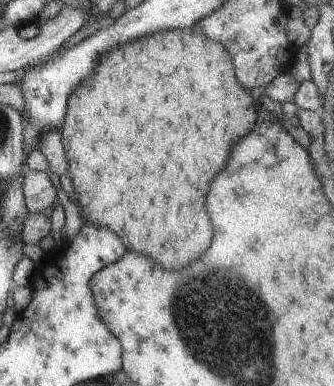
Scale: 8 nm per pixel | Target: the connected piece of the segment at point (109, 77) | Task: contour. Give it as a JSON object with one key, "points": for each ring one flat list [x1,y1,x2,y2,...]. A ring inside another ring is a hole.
{"points":[[197,29,161,30,155,34,147,34,137,40,131,40,131,42,123,42,121,46,109,50,99,62,95,62,95,72,91,76,87,76,81,84,77,84,73,94,69,96,60,130,66,158,70,165,69,177,75,188,74,202,79,204,79,210,81,210,85,222,97,224,103,228,111,228,123,240,127,250,153,258,159,266,163,266,169,272,181,270,185,266,189,266,191,262,199,260,199,256,203,256,207,246,211,244,213,226,205,212,205,196,207,196,209,184,215,178,215,174,219,174,225,168,231,146,237,144,241,138,245,138,260,120,257,101,251,96,251,90,245,88,235,78,233,68,233,58,229,56,227,48,221,42,201,34]]}

